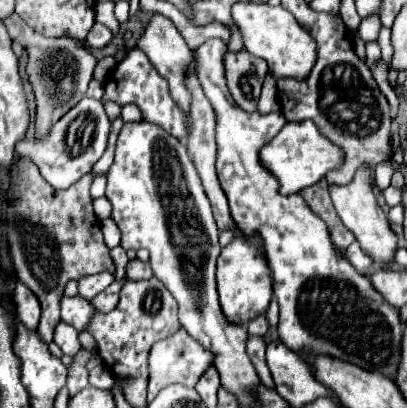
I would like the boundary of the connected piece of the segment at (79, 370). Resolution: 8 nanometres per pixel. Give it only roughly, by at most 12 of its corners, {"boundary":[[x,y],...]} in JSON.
{"boundary":[[81,348],[69,368],[67,388],[79,392],[87,386],[86,359],[91,352]]}

